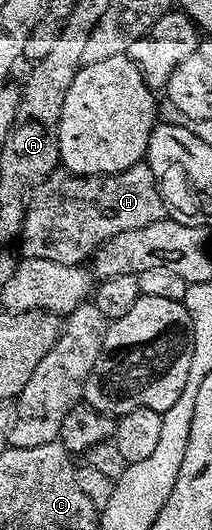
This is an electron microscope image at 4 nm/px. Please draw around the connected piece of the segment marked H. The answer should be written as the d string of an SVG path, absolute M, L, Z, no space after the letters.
M145 163L100 177L77 177L74 173L55 171L35 189L26 206L20 253L22 257L52 259L52 263L82 265L89 262L94 250L112 239L112 235L148 227L148 223L165 217L158 178Z

